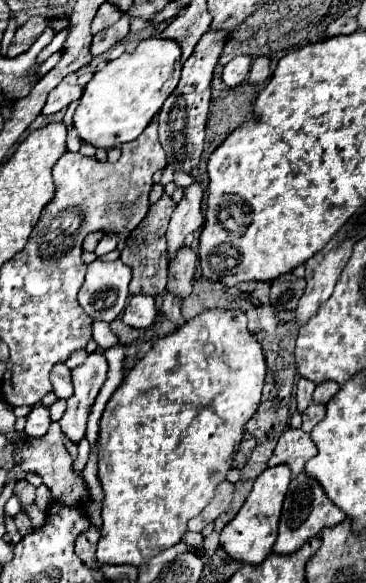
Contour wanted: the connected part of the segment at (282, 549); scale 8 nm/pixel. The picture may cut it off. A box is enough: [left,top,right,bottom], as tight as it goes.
[273,475,345,555]

